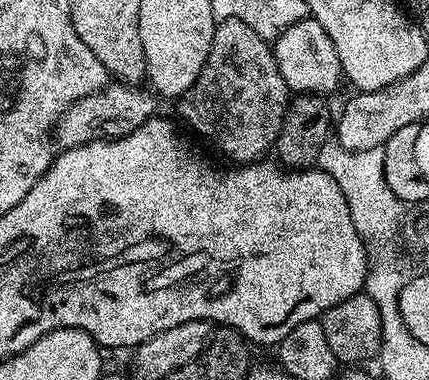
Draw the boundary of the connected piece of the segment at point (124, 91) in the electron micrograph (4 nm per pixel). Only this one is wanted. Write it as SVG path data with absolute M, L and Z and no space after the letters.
M121 82L107 83L106 87L90 96L80 98L62 113L56 129L56 144L59 149L75 148L93 140L108 140L132 134L146 120L155 119L159 101L155 93L150 90L141 92L138 86L131 86Z

